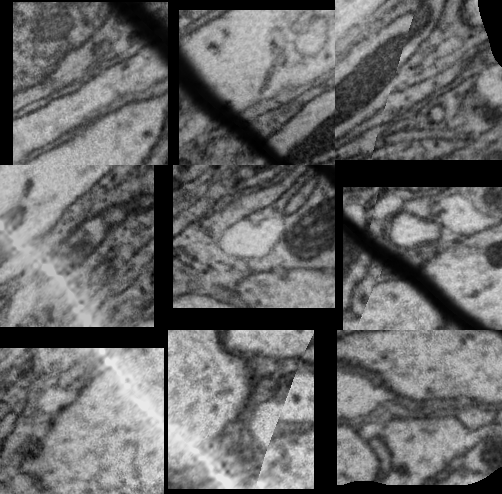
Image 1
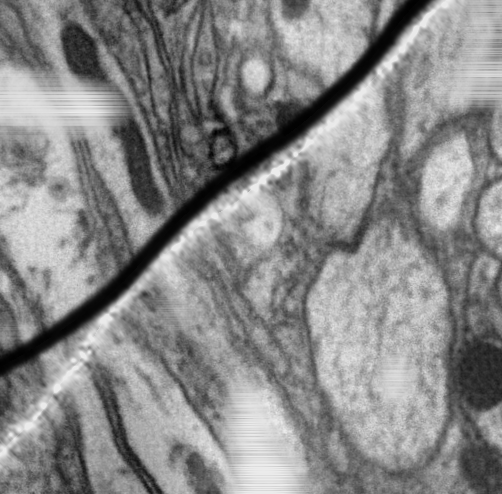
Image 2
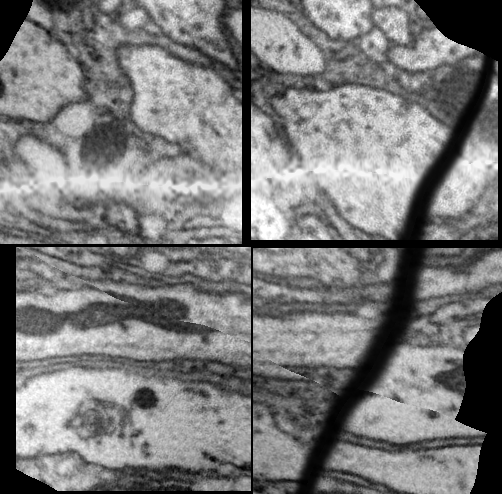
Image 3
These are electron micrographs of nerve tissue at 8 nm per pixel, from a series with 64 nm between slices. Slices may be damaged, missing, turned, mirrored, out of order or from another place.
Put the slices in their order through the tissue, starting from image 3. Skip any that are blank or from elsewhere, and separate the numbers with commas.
3, 2, 1

